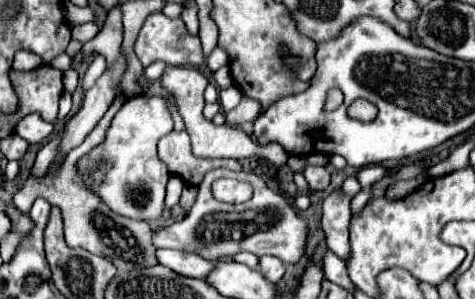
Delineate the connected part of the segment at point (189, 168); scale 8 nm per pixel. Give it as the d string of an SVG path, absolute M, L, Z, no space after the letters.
M172 131L158 141L158 155L170 167L170 173L182 177L188 185L200 185L204 175L212 169L226 167L240 171L240 163L236 159L200 159L190 149L190 137L186 131Z

